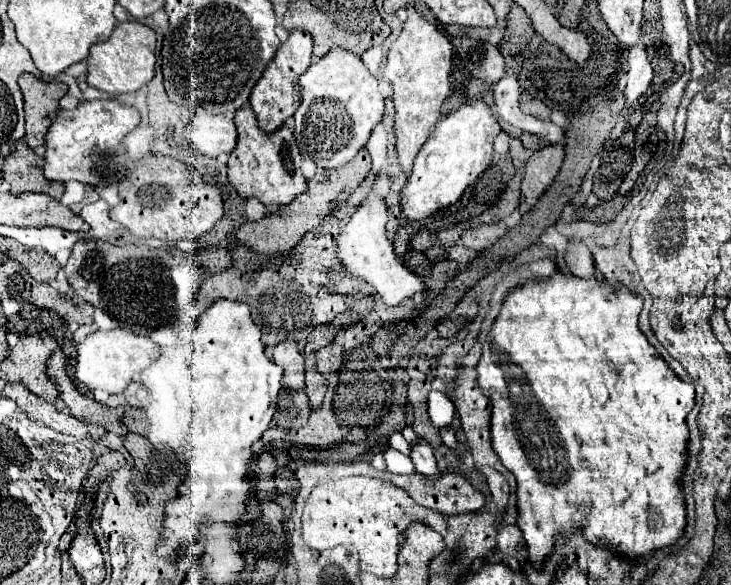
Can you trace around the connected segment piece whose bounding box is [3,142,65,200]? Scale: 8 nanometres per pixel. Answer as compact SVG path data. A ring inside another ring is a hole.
M17 142L11 158L5 158L3 180L11 184L13 194L43 192L59 200L65 192L63 182L51 182L43 176L43 158L37 156L25 142Z

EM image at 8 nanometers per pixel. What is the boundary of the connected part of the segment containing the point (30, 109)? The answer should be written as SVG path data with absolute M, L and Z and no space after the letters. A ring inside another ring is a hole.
M23 74L19 78L19 86L25 96L27 142L31 148L37 148L43 144L45 132L59 110L59 100L67 94L67 84L43 82L33 74Z

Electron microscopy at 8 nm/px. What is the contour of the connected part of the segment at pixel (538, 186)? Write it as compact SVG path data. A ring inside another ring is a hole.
M547 144L545 148L531 154L521 182L521 212L533 208L539 196L549 188L549 184L561 168L563 156L563 144Z

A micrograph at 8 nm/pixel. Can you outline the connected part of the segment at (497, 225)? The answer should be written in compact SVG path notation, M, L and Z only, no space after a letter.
M493 222L493 224L481 224L469 230L463 230L461 234L461 244L465 244L471 250L485 250L489 246L493 246L503 234L505 234L507 226L505 222Z

